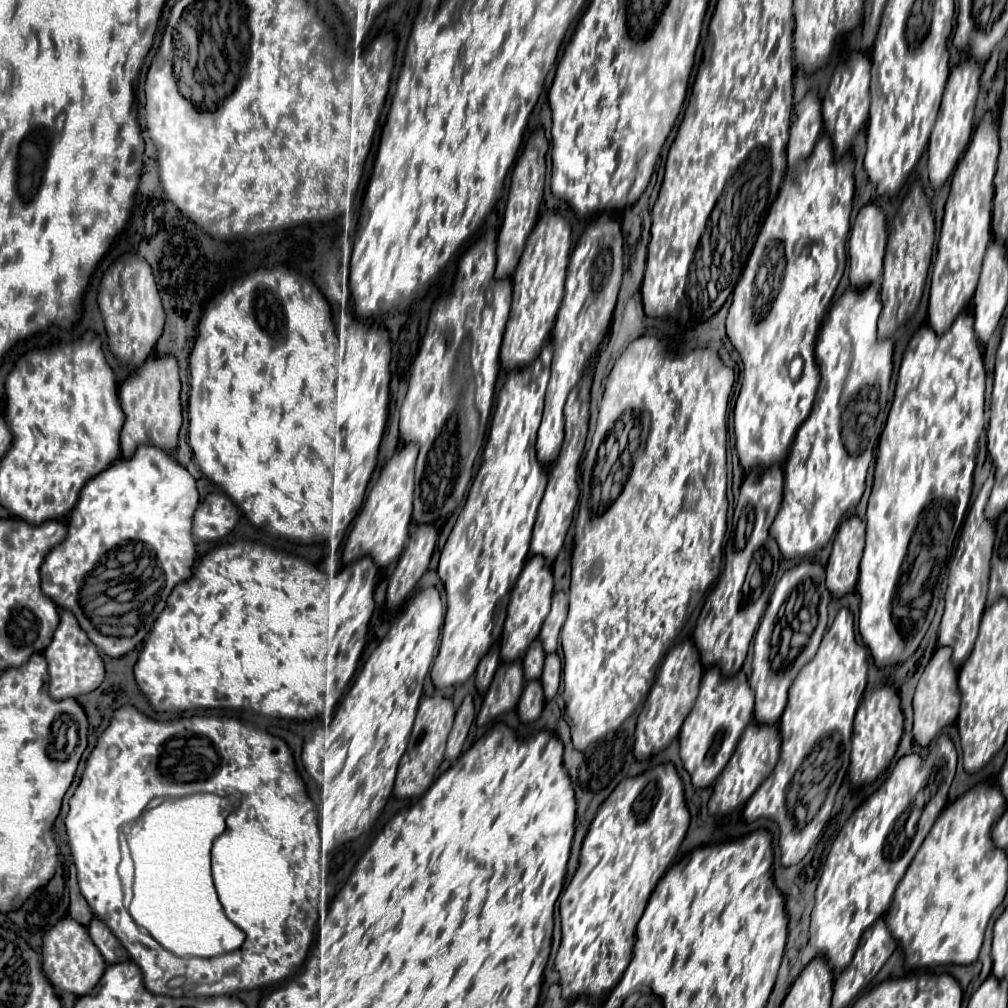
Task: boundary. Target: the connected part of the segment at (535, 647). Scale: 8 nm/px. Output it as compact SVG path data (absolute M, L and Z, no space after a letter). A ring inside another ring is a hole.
M535 639L523 659L523 669L525 669L525 679L533 681L539 679L543 673L543 661L545 661L545 651L541 647L541 641Z

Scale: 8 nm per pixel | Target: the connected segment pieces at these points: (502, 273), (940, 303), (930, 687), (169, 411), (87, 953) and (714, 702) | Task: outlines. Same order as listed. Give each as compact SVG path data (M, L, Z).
M535 131L533 137L529 139L529 143L525 145L521 157L517 159L517 165L513 169L513 177L511 177L511 191L509 191L509 201L507 201L507 209L505 209L505 221L503 227L499 231L499 239L497 239L497 271L495 271L495 279L509 279L515 273L515 267L521 259L521 253L525 249L525 241L529 237L529 233L533 231L537 217L539 217L539 205L543 201L543 185L545 185L545 155L547 155L547 139L543 135L543 131Z
M991 113L983 117L973 133L969 149L959 161L953 179L951 193L945 205L945 217L941 237L937 245L937 259L933 265L931 293L929 293L929 327L941 337L961 315L969 309L975 295L975 287L981 273L981 261L991 241L991 201L993 201L993 177L997 171L999 137L997 123Z
M939 647L925 667L919 685L915 689L913 697L913 709L915 709L915 723L913 723L913 739L921 747L929 747L933 739L939 737L943 727L955 723L959 713L959 689L957 689L957 669L951 663L953 649Z
M151 357L119 387L119 401L125 413L121 427L121 457L129 459L137 445L155 445L167 453L173 453L179 445L181 429L181 381L175 357Z
M71 917L61 919L43 939L43 973L49 979L49 983L59 989L73 993L75 997L89 995L93 987L99 983L105 971L105 961L101 953L97 953L97 947L93 941L89 941L89 933L83 925L73 921Z
M719 669L705 671L697 703L687 715L679 733L681 759L687 773L691 775L695 789L711 787L719 773L725 769L741 733L753 719L753 699L753 689L749 687L747 677L743 673L723 677Z

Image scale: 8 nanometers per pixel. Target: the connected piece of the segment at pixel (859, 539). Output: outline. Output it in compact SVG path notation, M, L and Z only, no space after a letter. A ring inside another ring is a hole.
M851 517L839 525L833 541L833 551L827 563L827 589L833 597L843 597L855 591L859 579L859 561L865 547L865 523Z

